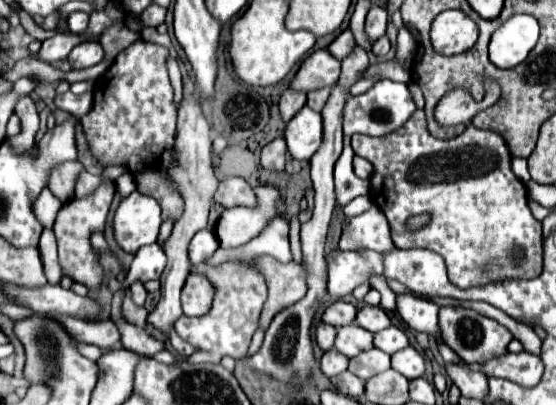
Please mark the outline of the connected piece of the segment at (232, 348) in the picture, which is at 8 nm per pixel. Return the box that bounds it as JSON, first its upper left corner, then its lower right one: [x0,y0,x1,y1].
[175,262,267,362]

